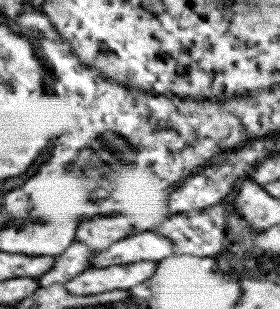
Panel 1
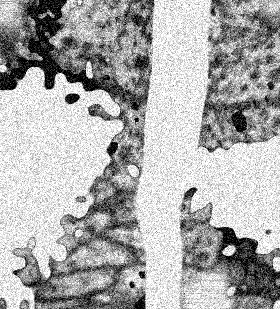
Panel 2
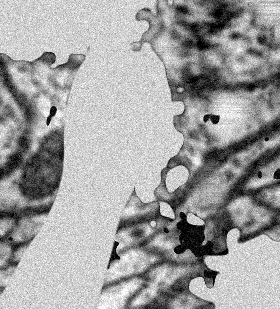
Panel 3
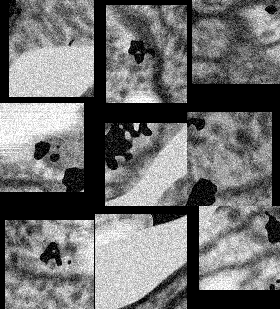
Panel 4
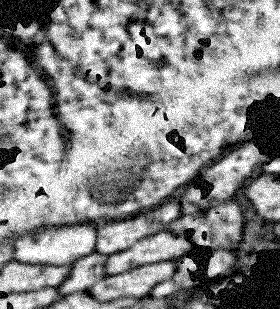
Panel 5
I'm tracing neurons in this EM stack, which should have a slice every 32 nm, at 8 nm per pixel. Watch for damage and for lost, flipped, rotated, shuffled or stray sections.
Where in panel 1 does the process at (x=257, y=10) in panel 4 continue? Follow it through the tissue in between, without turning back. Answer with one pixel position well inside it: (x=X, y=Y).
(x=261, y=211)

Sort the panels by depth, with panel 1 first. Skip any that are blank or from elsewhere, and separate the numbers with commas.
1, 2, 5, 4, 3

